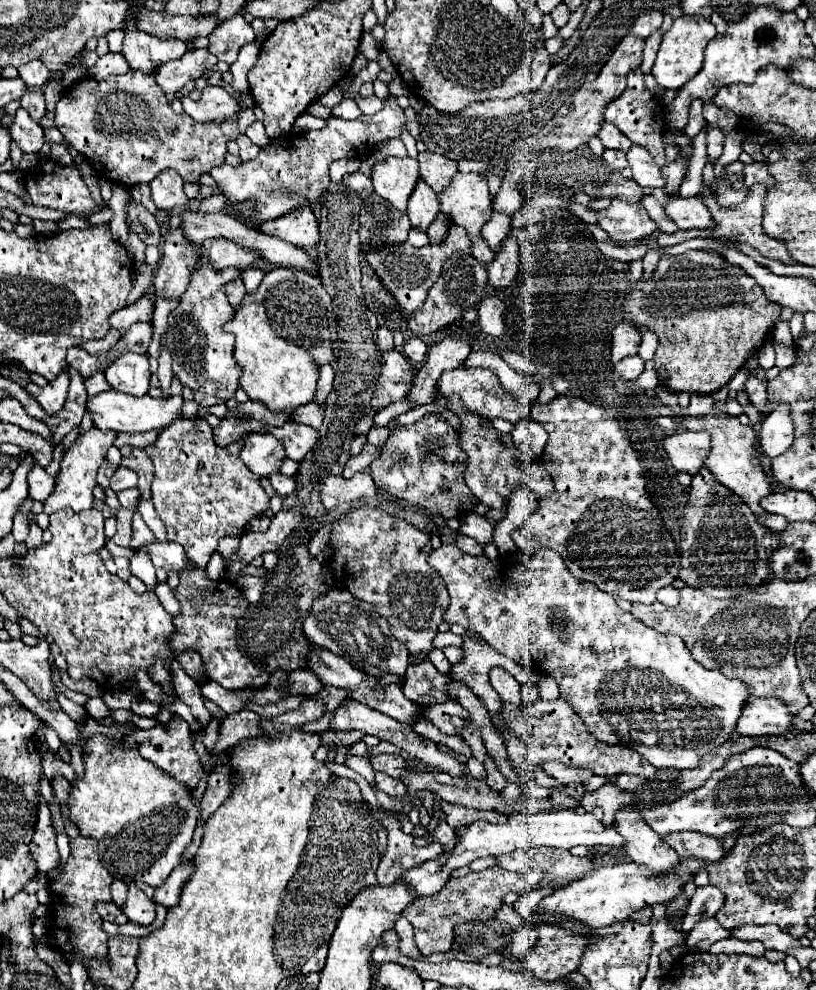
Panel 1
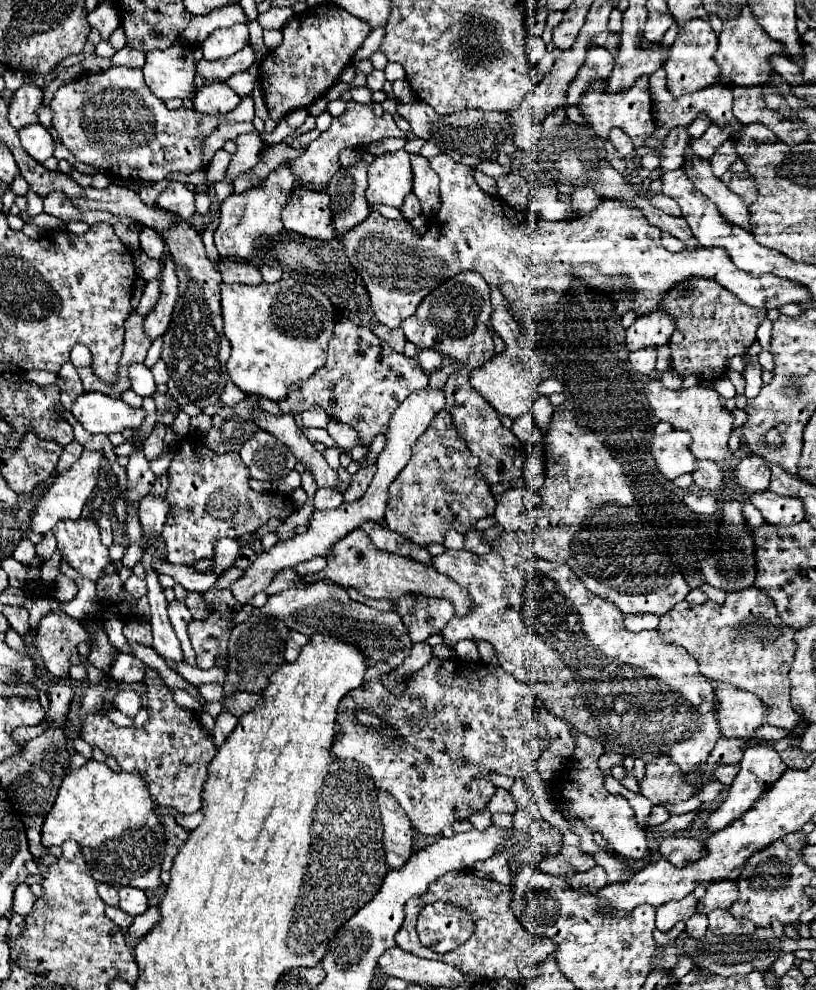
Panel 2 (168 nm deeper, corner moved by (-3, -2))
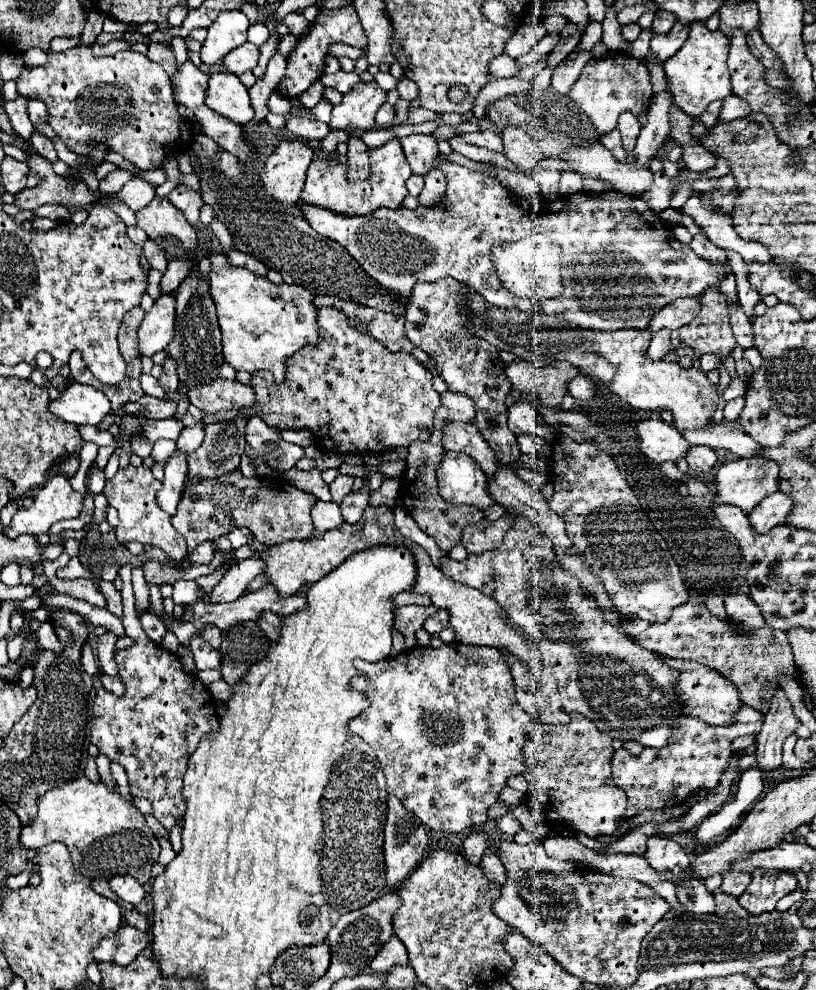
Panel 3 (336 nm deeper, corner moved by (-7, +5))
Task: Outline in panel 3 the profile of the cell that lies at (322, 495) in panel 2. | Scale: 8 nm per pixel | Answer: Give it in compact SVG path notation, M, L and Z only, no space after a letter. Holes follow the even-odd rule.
M340 474L332 484L330 484L330 492L332 492L332 498L336 504L342 502L342 498L352 490L352 484L354 484L354 476L346 476L346 474Z

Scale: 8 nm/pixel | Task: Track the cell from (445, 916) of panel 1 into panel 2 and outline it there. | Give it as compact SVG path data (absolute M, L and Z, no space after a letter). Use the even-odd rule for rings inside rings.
M434 901L420 911L416 931L424 947L436 953L448 953L470 937L474 917L460 905Z

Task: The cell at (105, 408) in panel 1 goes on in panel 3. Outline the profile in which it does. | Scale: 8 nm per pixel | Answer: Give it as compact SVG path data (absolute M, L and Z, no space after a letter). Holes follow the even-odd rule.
M70 384L56 400L50 400L48 410L68 424L98 426L110 412L110 400L100 390L82 384Z

